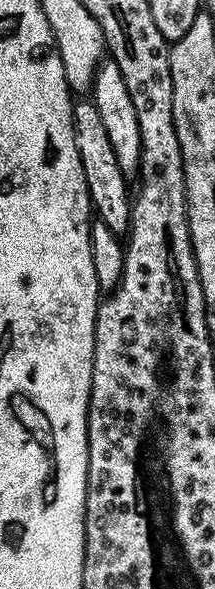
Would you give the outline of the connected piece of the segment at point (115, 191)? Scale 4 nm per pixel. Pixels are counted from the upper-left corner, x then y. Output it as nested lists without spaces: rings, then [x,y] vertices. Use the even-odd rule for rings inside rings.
[[[77,99],[72,102],[73,135],[78,151],[79,163],[82,164],[83,179],[87,179],[89,203],[96,220],[107,223],[107,227],[118,235],[126,232],[131,208],[131,193],[125,187],[127,174],[119,167],[115,159],[115,147],[111,147],[111,138],[103,128],[103,119],[95,111],[92,100]]]

